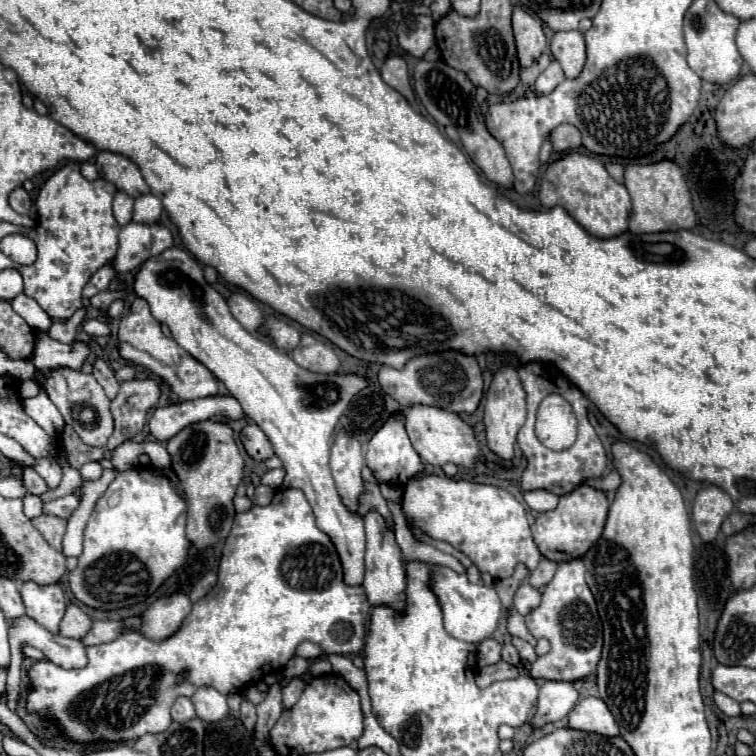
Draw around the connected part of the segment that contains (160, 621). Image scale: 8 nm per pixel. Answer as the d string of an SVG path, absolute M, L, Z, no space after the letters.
M173 593L169 597L161 597L141 613L141 625L137 631L151 641L169 639L179 631L189 611L191 601L185 593Z

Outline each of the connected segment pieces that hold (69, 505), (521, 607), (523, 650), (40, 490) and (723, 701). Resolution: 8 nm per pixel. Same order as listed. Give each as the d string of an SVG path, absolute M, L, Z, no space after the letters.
M69 495L69 497L63 497L63 499L55 499L55 501L45 503L43 505L43 511L49 513L49 515L57 515L57 517L67 519L77 505L79 505L79 497L77 495Z
M523 583L523 585L519 585L519 589L515 591L513 607L515 607L517 613L527 615L527 613L531 613L531 611L539 605L539 601L541 601L541 593L539 593L535 587L531 587L529 583Z
M513 637L513 645L517 647L517 651L519 651L519 655L521 655L523 659L527 659L527 661L531 661L531 663L537 659L537 655L535 655L535 649L533 649L529 643L525 643L525 641L521 641L521 639Z
M25 467L23 471L25 471L25 487L27 487L29 493L33 493L33 495L43 495L43 493L49 489L47 483L35 473L33 467Z
M715 693L715 705L725 713L725 715L741 715L741 709L739 709L739 703L723 693Z

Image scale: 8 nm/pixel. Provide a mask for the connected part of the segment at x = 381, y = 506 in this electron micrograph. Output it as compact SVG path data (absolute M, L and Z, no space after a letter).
M367 481L363 493L359 495L357 513L359 513L361 517L365 517L369 511L377 511L377 513L385 519L387 527L393 531L393 517L391 517L391 511L389 511L389 507L387 507L387 501L383 499L383 495L381 495L381 491L379 491L379 485Z

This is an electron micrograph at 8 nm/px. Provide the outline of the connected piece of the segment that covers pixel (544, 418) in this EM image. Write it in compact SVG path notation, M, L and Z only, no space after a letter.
M547 395L543 399L537 413L535 433L537 439L553 451L563 451L575 443L577 419L571 405L561 395Z

